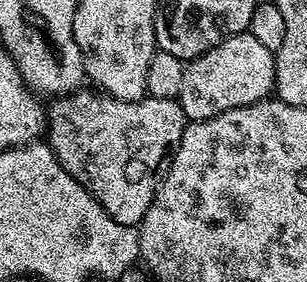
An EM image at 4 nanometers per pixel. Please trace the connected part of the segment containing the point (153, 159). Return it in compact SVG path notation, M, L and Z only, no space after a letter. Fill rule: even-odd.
M81 87L74 93L55 98L51 105L46 113L46 138L52 144L49 146L51 152L56 154L58 163L67 173L74 175L86 191L90 191L110 219L123 225L139 226L164 176L168 174L172 157L184 134L186 118L179 100L145 95L140 101L123 101L95 88Z

